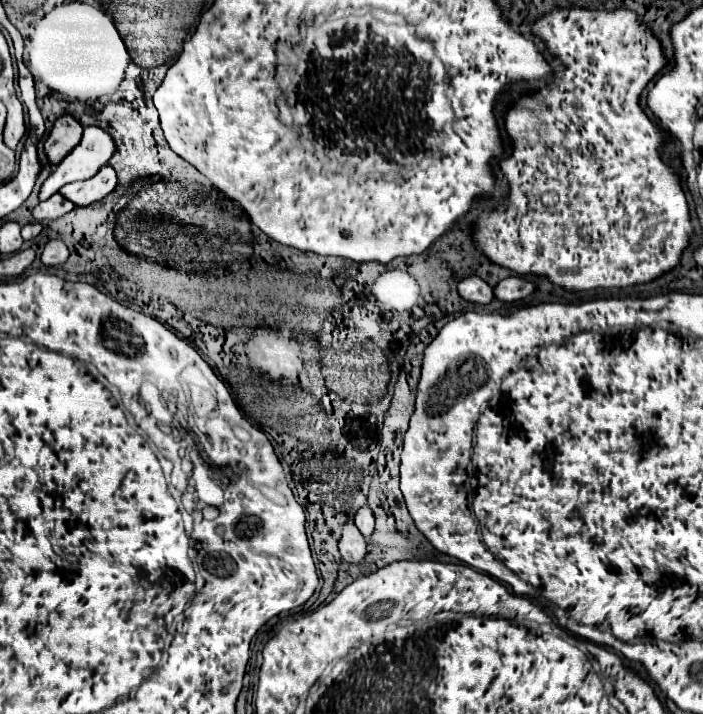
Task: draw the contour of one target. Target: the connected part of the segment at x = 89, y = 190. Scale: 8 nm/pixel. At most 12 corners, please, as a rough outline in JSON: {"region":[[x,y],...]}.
{"region":[[111,165],[87,181],[63,185],[59,193],[85,207],[117,185]]}

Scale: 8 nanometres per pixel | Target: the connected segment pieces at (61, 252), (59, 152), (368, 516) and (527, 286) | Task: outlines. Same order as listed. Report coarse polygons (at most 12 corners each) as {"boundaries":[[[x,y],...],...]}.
{"boundaries":[[[49,241],[41,253],[47,267],[63,265],[69,249],[63,241]],[[59,117],[45,141],[47,161],[57,165],[81,141],[83,127]],[[369,505],[355,513],[355,525],[369,537],[375,529],[375,517]],[[523,277],[497,283],[493,295],[501,303],[525,299],[533,283]]]}

